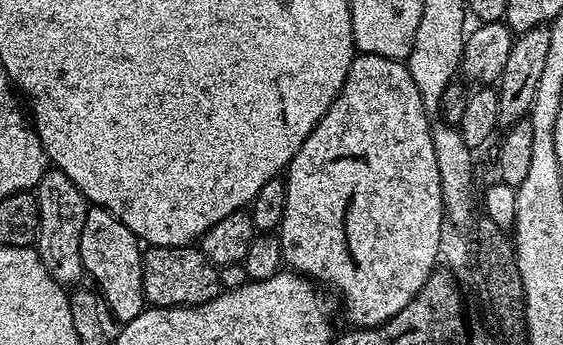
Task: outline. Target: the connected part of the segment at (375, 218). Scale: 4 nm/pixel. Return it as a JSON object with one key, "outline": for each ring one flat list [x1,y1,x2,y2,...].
{"outline":[[376,54,355,55,340,94,284,173,286,201,280,229,283,261,299,276,342,292,342,308,355,329,378,328,400,314,439,263,443,209,429,118,403,61]]}

